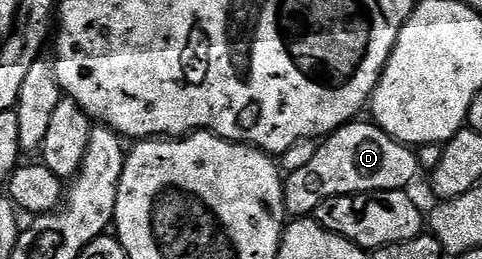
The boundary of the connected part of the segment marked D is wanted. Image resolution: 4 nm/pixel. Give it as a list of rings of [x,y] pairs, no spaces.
[[[361,123],[344,124],[339,130],[332,132],[330,136],[324,137],[317,144],[315,158],[311,158],[311,162],[307,162],[307,166],[302,166],[300,170],[288,173],[284,177],[285,210],[290,217],[305,218],[310,214],[316,213],[317,207],[323,202],[327,202],[327,198],[357,196],[361,192],[396,192],[405,190],[410,187],[408,184],[416,176],[419,176],[417,153],[410,145],[394,140],[383,129],[378,128],[376,123]]]

